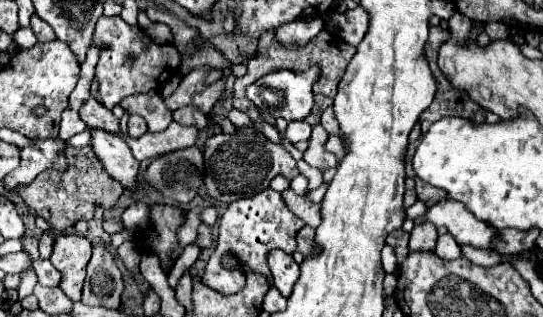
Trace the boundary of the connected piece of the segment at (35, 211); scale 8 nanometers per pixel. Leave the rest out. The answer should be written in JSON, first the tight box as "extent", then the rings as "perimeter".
{"extent":[18,145,122,231],"perimeter":[[[90,145],[76,149],[76,147],[66,147],[64,149],[66,157],[66,171],[56,171],[56,169],[46,169],[40,173],[32,183],[28,185],[18,185],[18,195],[24,199],[28,205],[28,211],[34,217],[42,217],[48,221],[52,231],[66,231],[70,229],[78,219],[92,219],[94,217],[94,207],[100,203],[104,209],[112,207],[118,197],[122,195],[122,183],[112,179],[106,169],[102,169],[102,163],[90,153]]]}

